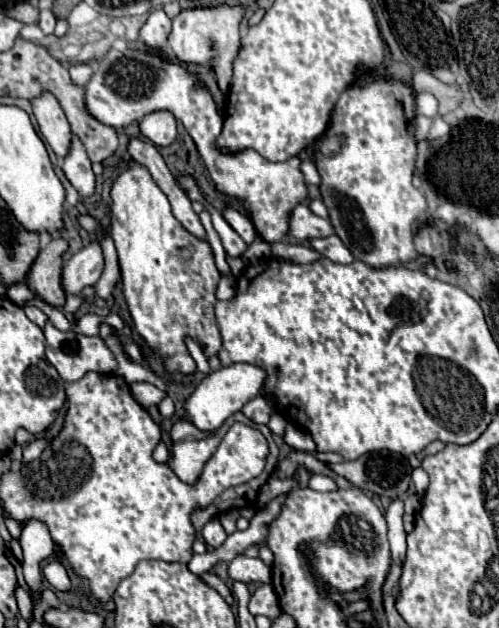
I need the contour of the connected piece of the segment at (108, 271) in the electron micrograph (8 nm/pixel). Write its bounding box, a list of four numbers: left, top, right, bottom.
[95,238,121,300]

